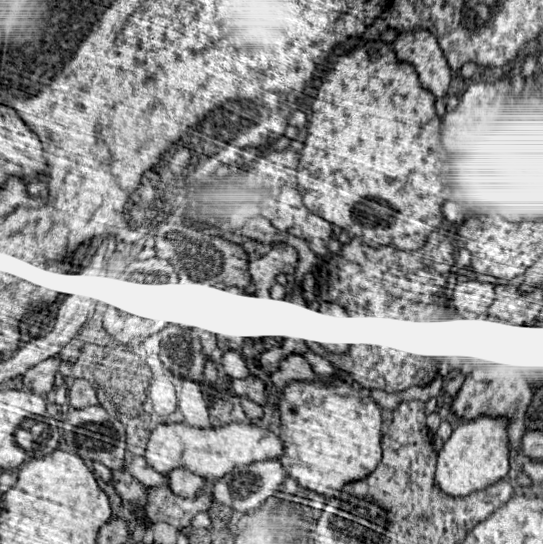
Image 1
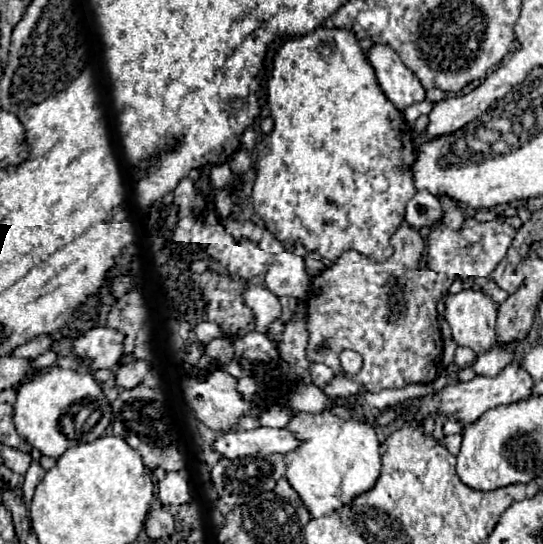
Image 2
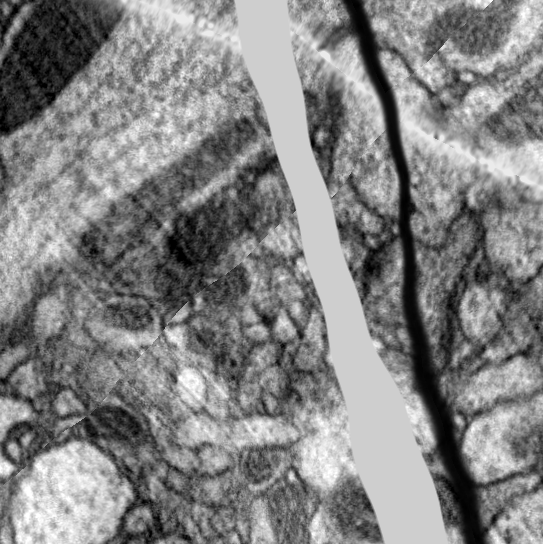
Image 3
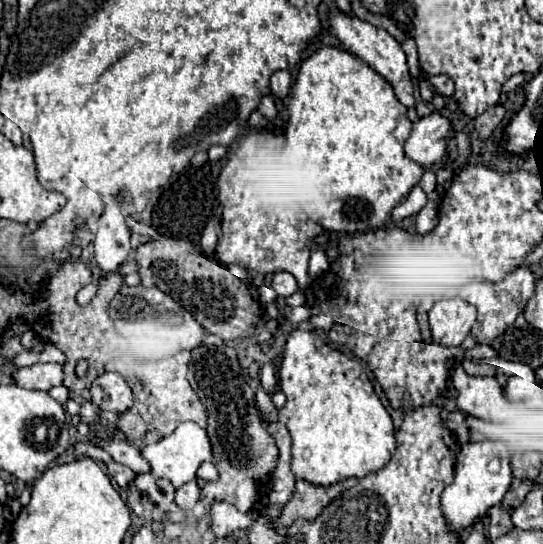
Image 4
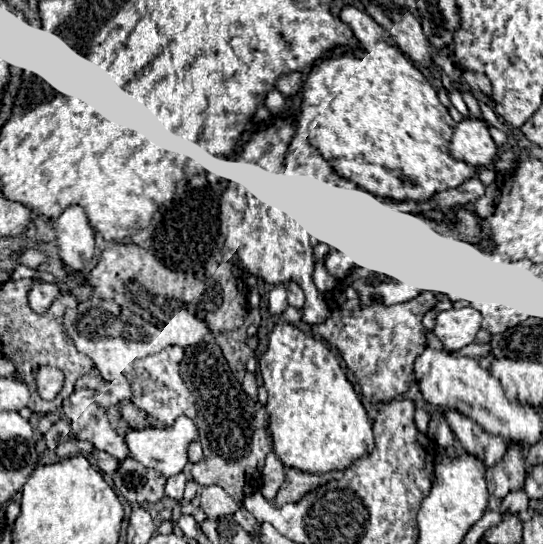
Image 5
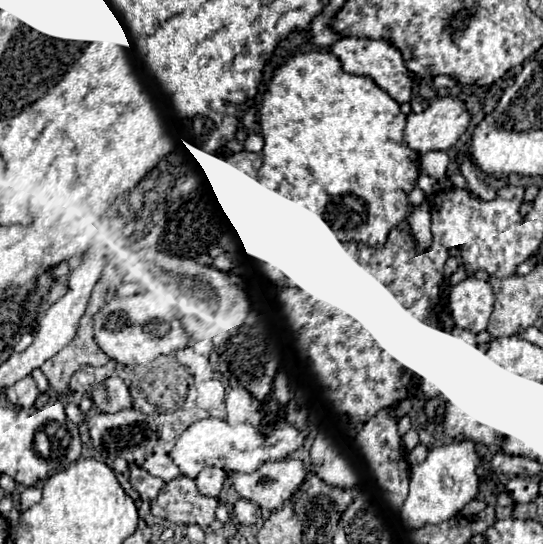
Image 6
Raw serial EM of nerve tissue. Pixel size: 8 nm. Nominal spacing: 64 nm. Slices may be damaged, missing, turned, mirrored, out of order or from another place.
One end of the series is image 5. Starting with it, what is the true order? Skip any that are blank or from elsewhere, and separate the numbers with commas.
5, 4, 6, 1, 3, 2

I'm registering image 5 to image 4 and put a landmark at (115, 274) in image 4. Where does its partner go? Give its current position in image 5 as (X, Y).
(77, 286)

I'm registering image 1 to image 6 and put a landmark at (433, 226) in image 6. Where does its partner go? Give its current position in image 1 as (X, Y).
(467, 235)

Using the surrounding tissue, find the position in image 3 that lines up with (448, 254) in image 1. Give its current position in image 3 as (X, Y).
(463, 250)

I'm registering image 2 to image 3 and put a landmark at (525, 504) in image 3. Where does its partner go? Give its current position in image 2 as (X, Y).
(524, 511)

